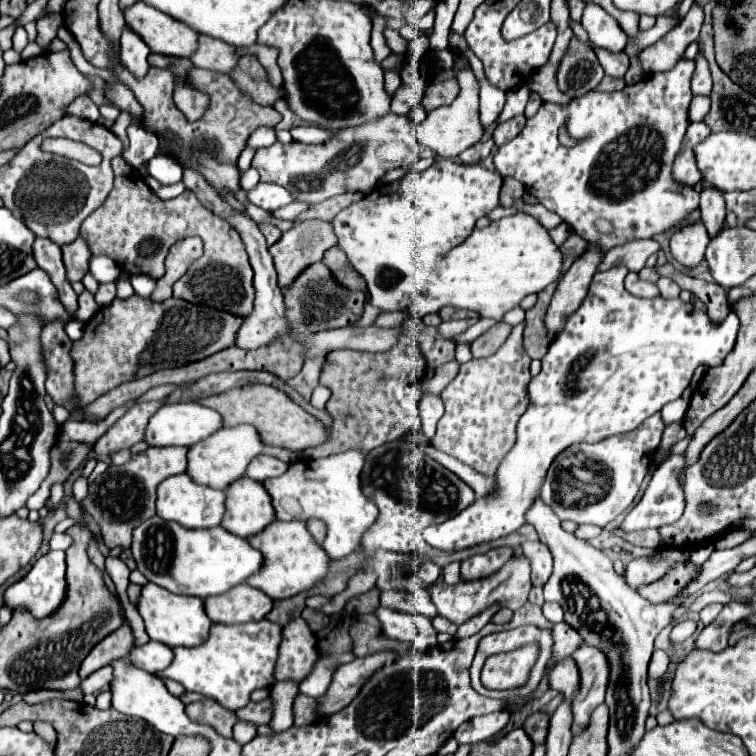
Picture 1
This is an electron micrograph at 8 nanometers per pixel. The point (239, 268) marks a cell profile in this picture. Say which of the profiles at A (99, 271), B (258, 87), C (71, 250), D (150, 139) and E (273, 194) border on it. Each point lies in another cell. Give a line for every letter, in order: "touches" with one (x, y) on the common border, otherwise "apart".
A: touches (109, 256)
B: apart
C: touches (86, 243)
D: touches (127, 163)
E: apart

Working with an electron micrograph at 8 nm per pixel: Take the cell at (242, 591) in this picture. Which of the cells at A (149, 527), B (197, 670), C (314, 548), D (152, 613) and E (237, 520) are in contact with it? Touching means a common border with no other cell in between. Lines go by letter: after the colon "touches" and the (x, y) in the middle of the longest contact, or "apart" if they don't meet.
A: touches (226, 592)
B: touches (239, 623)
C: touches (261, 590)
D: touches (207, 613)
E: apart

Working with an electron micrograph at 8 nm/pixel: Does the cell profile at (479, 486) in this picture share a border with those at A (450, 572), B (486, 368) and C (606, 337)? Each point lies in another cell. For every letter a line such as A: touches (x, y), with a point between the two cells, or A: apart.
A: apart
B: touches (458, 459)
C: touches (489, 491)

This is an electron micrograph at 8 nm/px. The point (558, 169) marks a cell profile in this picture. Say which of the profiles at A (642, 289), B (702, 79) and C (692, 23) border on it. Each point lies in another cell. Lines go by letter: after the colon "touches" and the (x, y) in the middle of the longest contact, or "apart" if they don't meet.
A: apart
B: touches (691, 78)
C: touches (666, 71)

